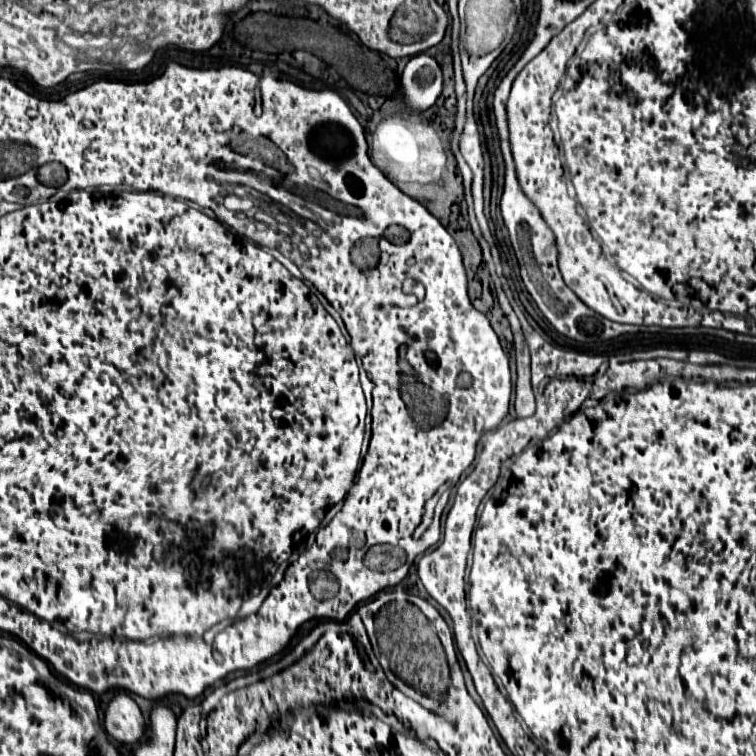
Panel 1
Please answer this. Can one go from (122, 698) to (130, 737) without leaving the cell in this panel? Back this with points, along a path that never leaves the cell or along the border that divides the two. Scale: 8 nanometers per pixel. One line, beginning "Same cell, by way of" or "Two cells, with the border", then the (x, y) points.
Same cell, by way of (133, 736)

